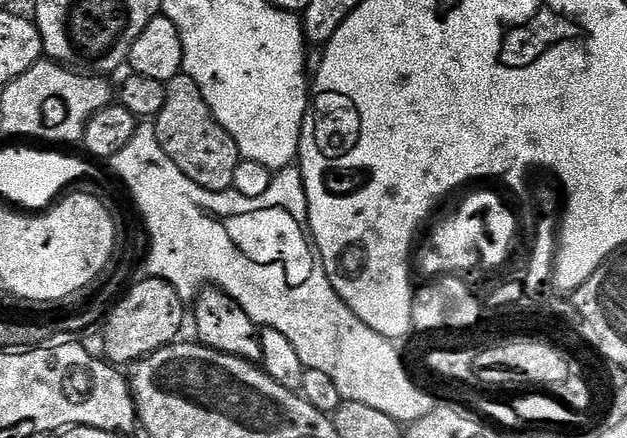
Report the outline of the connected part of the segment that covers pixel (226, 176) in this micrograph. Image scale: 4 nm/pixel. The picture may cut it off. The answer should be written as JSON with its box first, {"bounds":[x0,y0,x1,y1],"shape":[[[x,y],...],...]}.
{"bounds":[154,73,242,192],"shape":[[[187,73],[176,75],[166,82],[166,86],[166,104],[154,118],[159,145],[166,151],[170,160],[196,185],[211,192],[229,191],[233,184],[235,167],[242,158],[237,143],[214,119],[211,110],[205,104],[201,90],[198,89],[198,84]]]}

